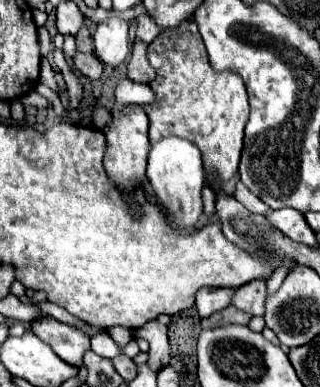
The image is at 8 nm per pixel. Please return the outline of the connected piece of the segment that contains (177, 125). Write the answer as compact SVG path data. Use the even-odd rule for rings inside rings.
M183 21L177 29L177 39L173 39L173 29L165 29L149 45L149 63L157 71L151 89L155 101L141 105L149 117L149 141L155 143L163 137L175 135L195 143L201 151L203 167L213 177L207 179L211 189L219 189L225 195L233 195L237 185L237 165L243 147L243 129L249 119L249 103L245 85L239 75L231 71L215 73L209 65L203 39L193 21ZM213 181L217 185L213 185Z

